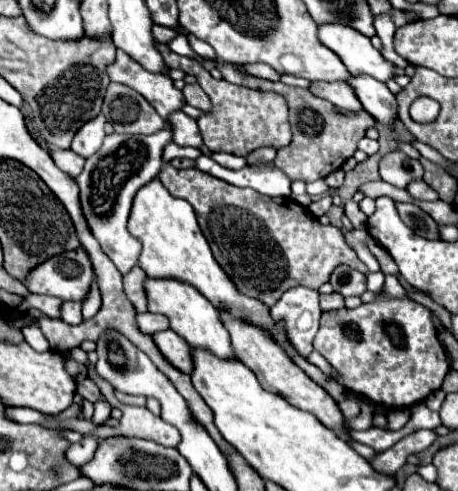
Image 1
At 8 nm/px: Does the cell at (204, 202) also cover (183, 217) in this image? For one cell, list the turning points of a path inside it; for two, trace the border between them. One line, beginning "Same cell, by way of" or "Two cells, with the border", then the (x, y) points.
Two cells, with the border (158, 177), (163, 186), (169, 191), (169, 194), (172, 194), (175, 198), (186, 200), (193, 206), (203, 236), (207, 239), (213, 256), (217, 261)

